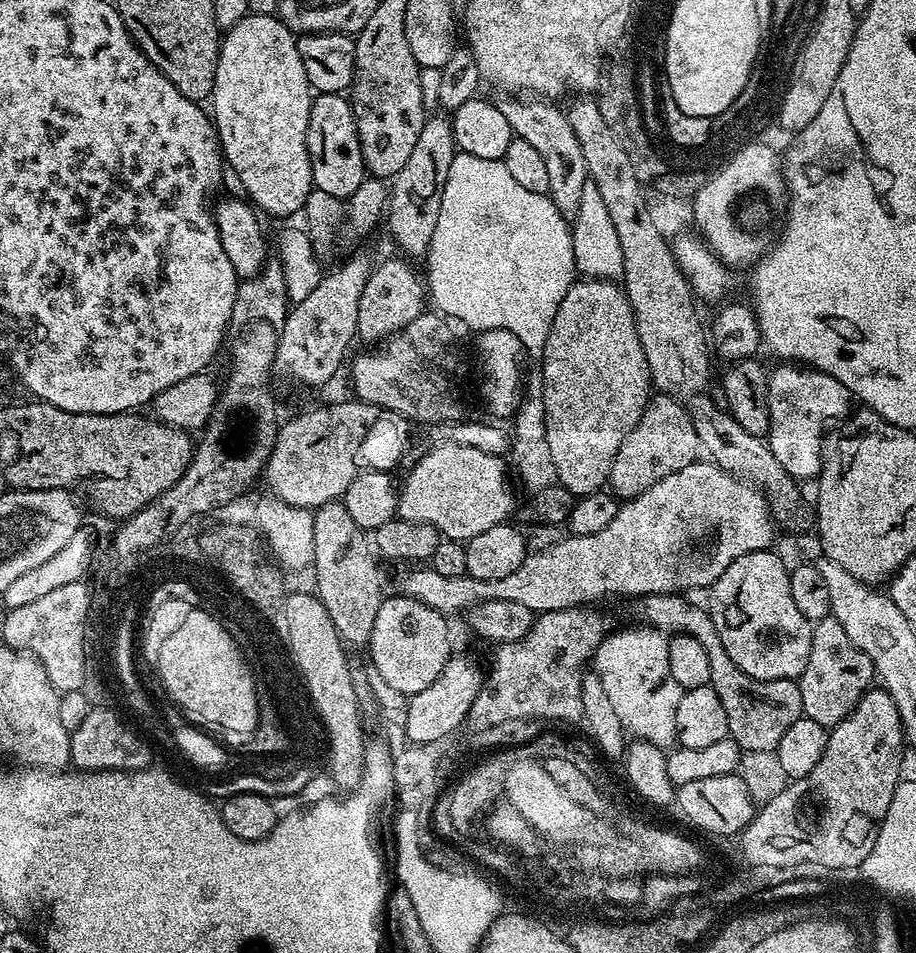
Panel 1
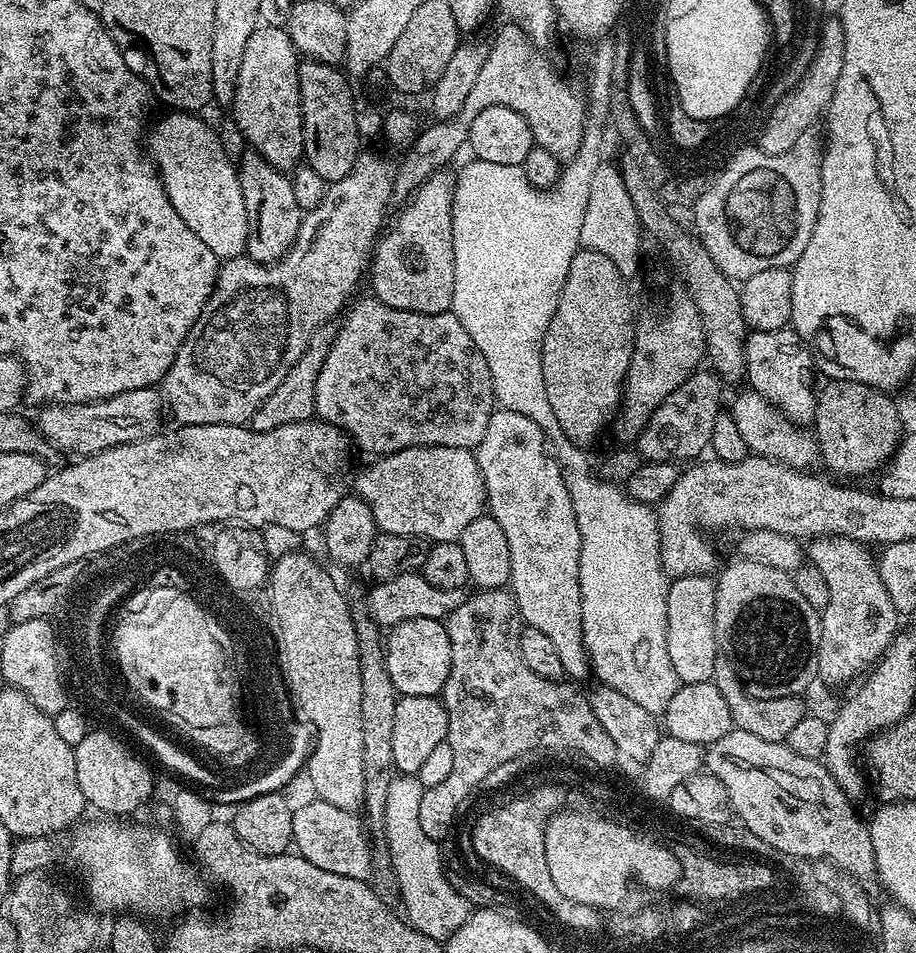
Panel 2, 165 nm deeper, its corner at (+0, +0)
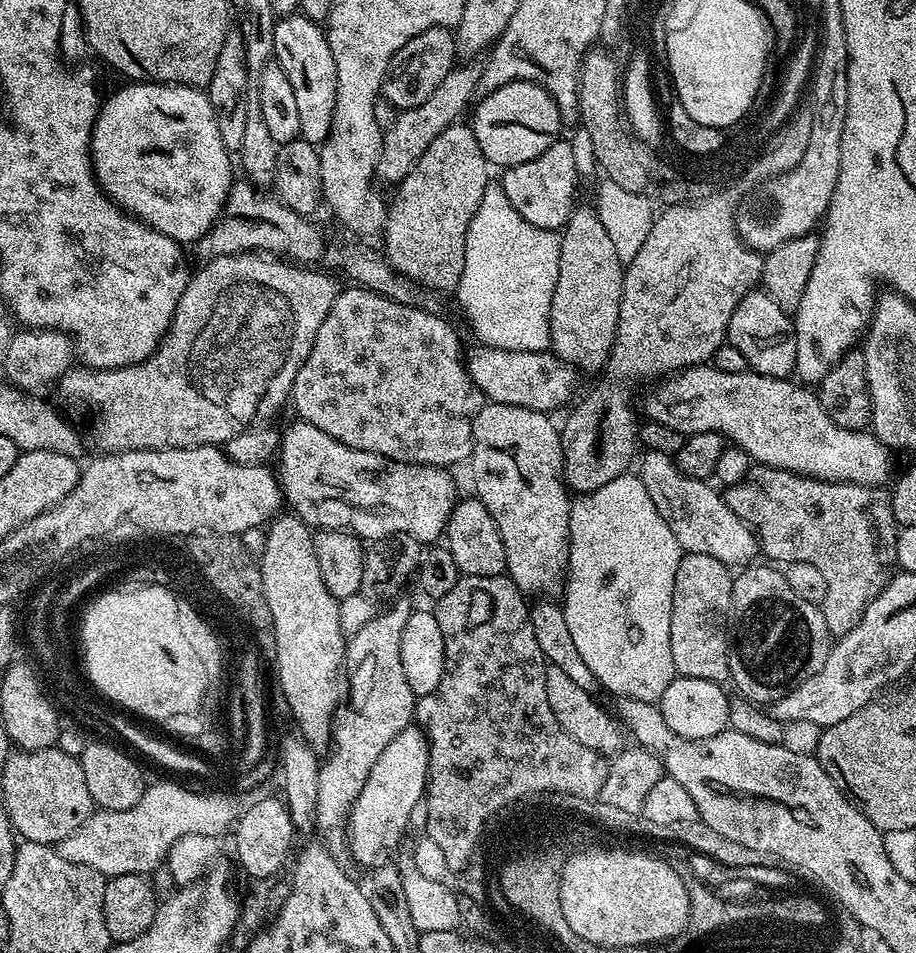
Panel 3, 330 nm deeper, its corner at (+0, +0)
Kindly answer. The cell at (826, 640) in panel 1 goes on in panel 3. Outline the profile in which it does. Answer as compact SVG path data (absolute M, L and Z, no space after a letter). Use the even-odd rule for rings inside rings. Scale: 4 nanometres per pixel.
M756 464L748 477L737 488L723 493L726 506L734 510L756 533L758 548L776 562L779 556L799 558L818 566L826 577L826 598L822 611L826 618L829 637L850 634L874 598L892 581L896 563L896 533L898 525L892 513L892 501L883 487L871 488L865 484L847 484L833 480L816 480L781 468Z

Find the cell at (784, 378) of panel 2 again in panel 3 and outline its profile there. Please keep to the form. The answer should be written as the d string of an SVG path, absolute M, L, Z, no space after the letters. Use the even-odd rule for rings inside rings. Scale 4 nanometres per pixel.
M753 290L745 294L730 318L726 340L744 355L749 369L757 372L759 376L788 378L796 371L796 326L793 317L784 312L782 306L778 306L778 302L774 302L774 298L770 298L768 292Z

